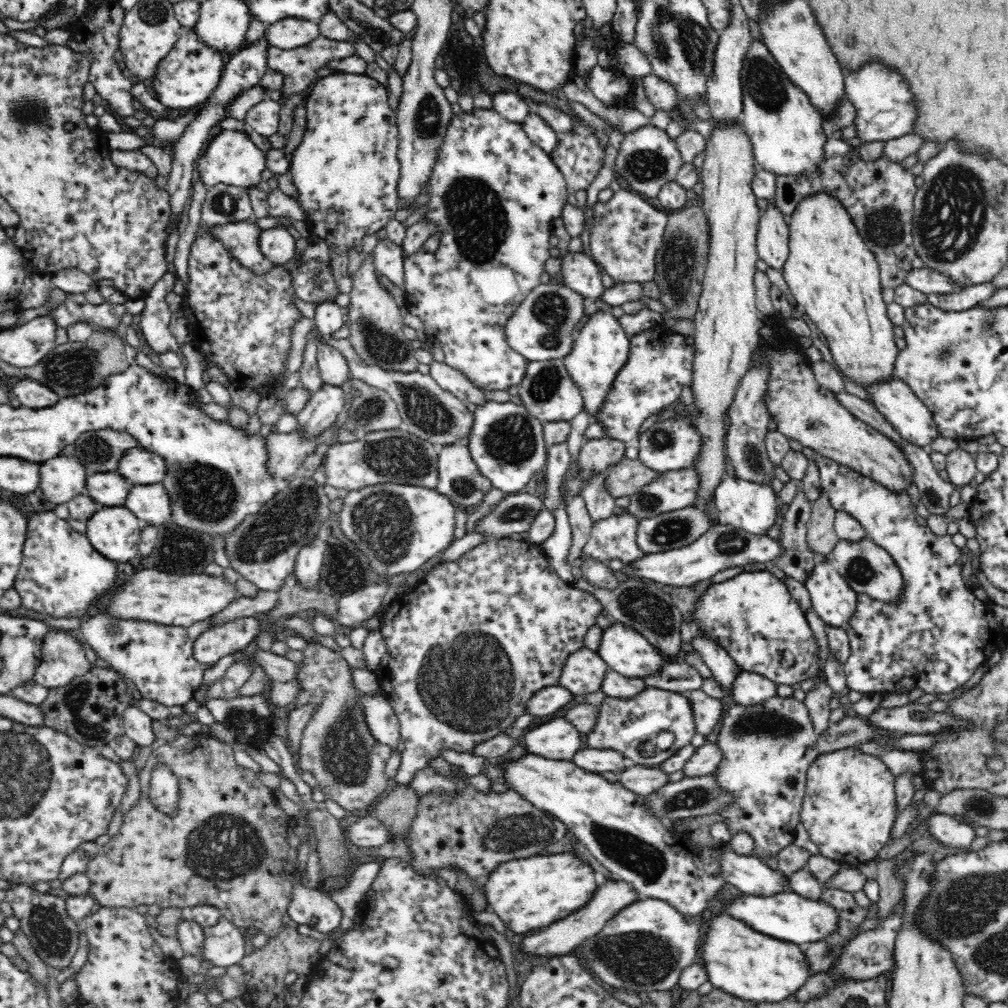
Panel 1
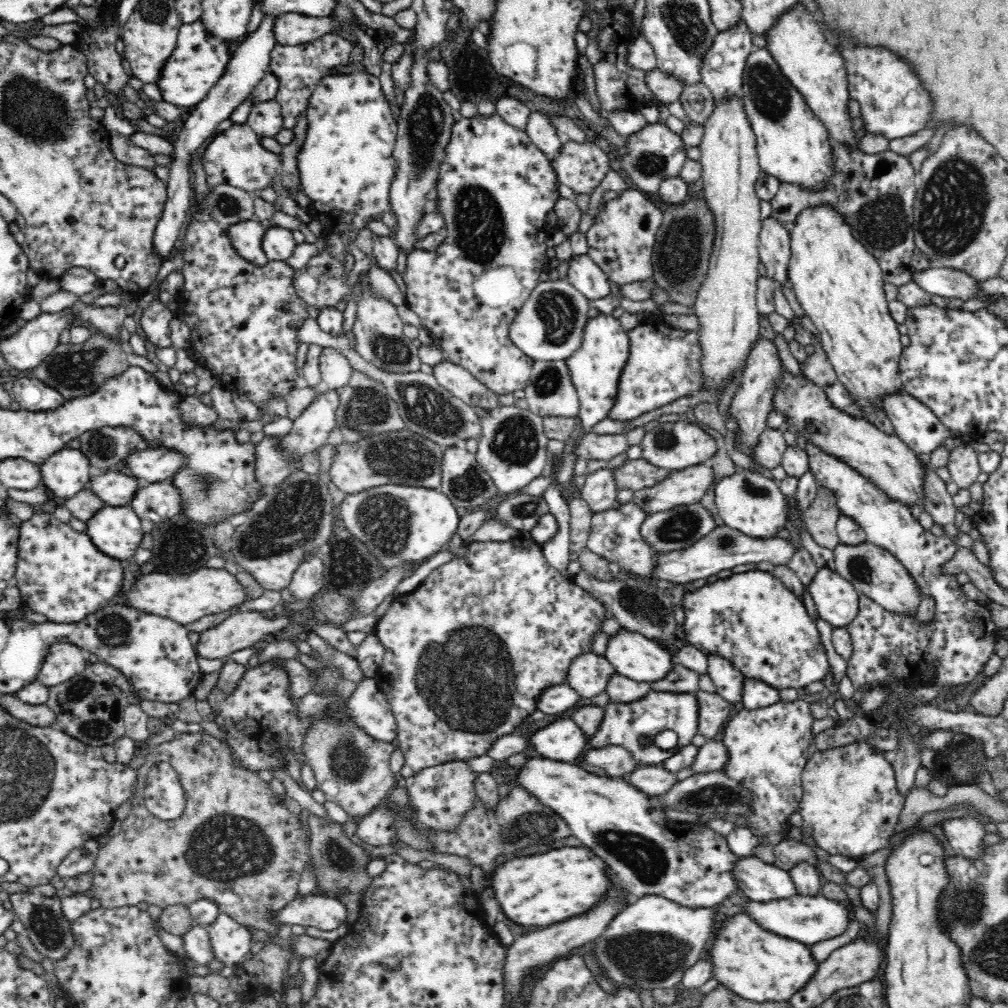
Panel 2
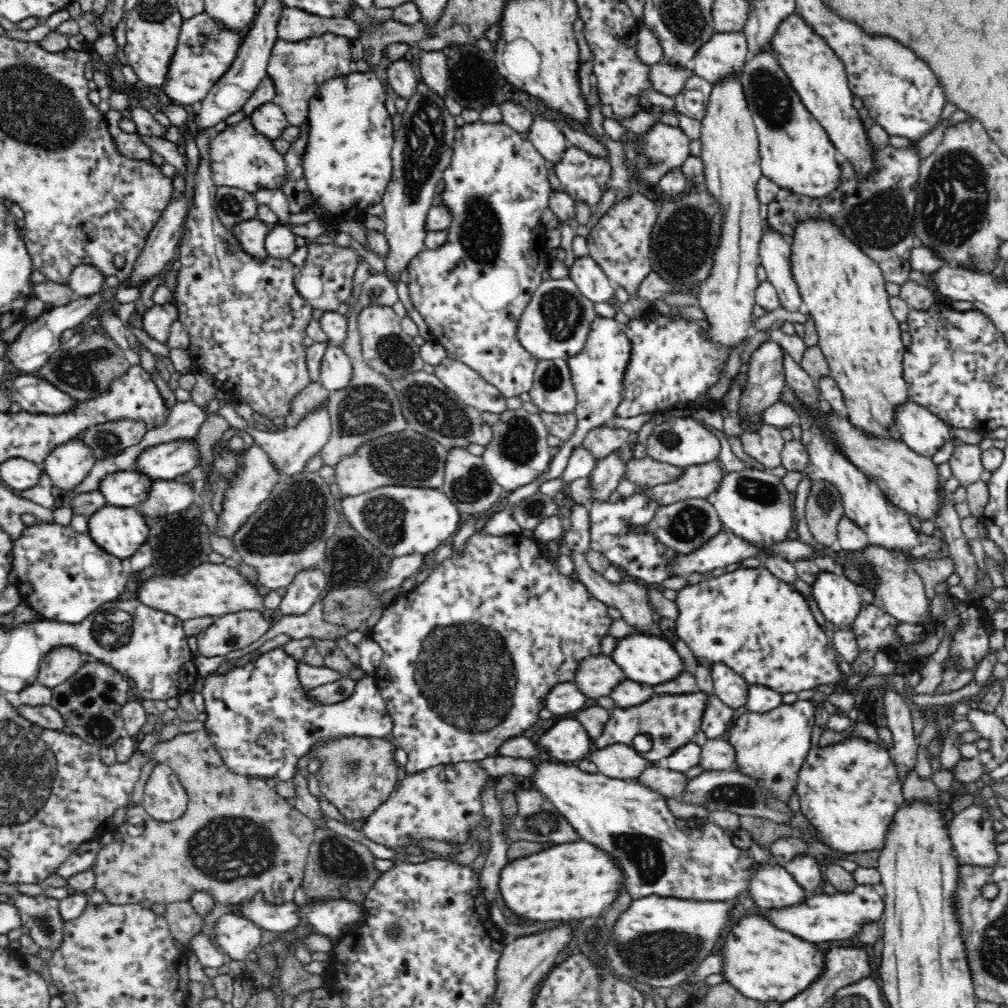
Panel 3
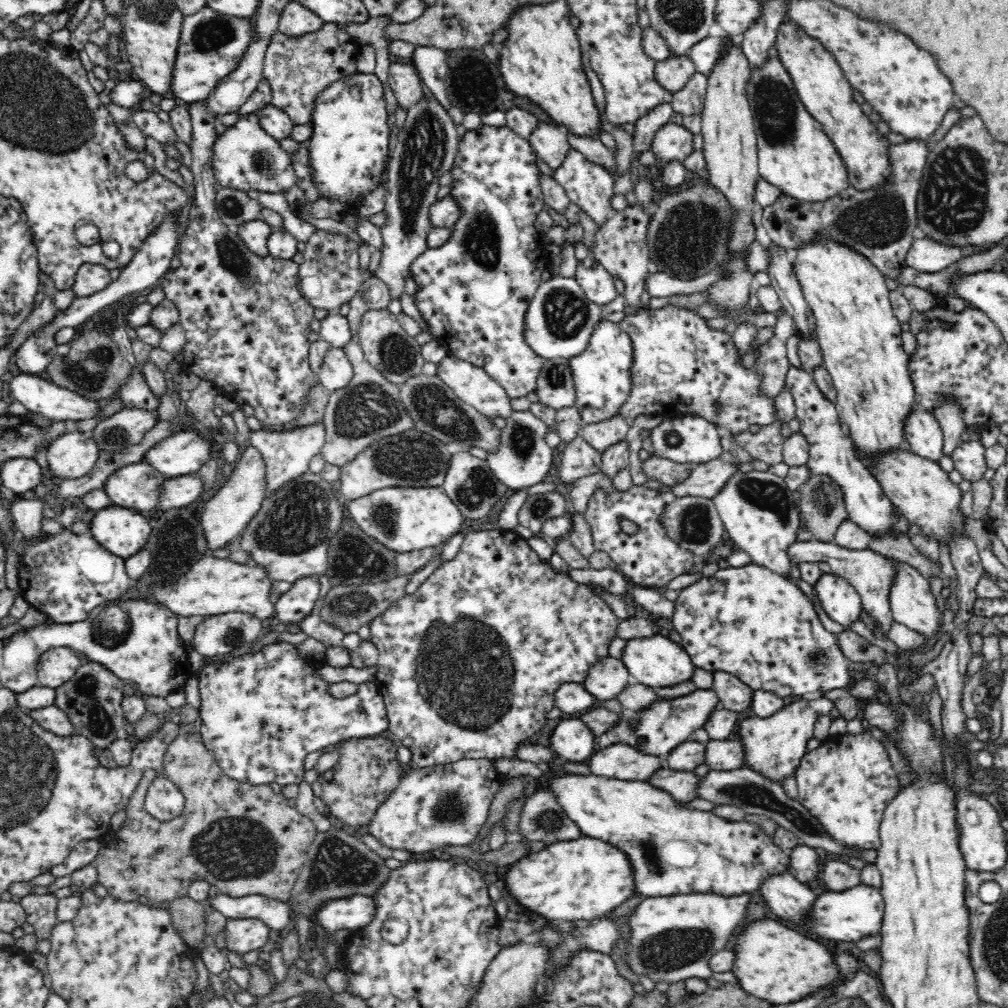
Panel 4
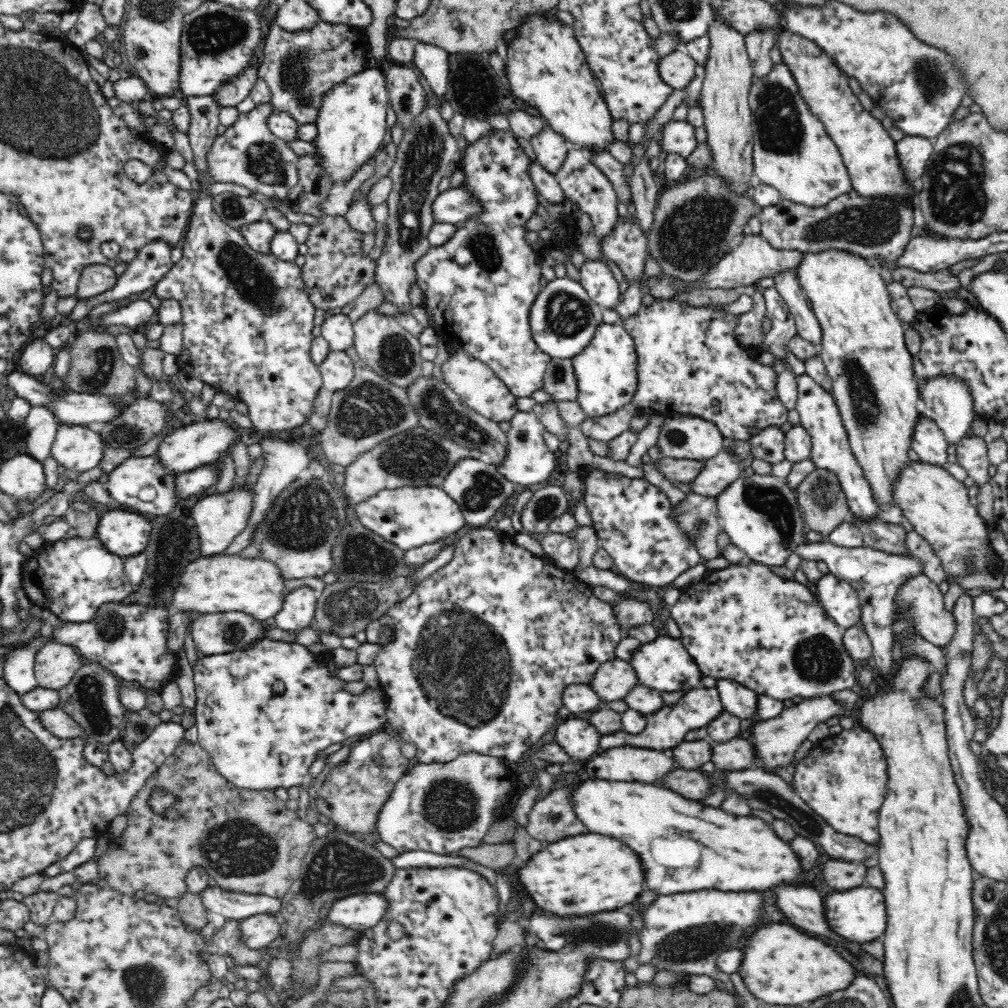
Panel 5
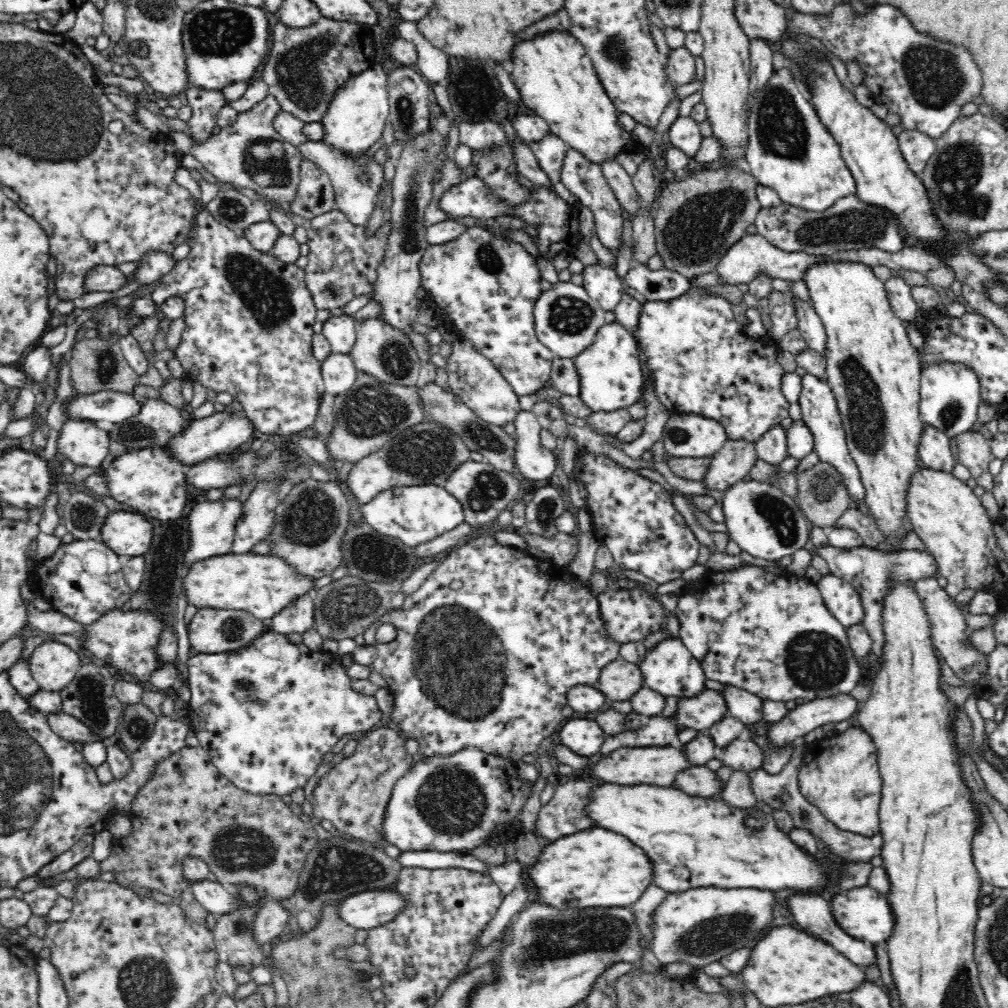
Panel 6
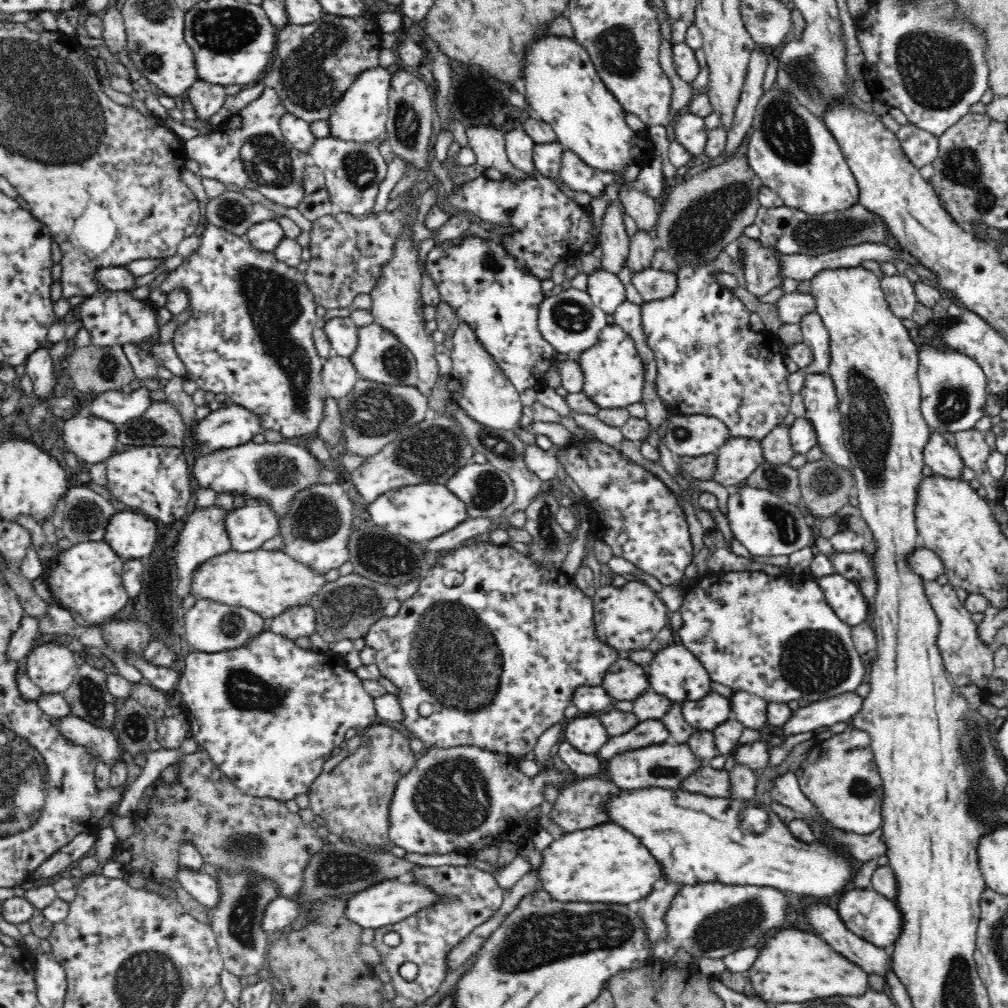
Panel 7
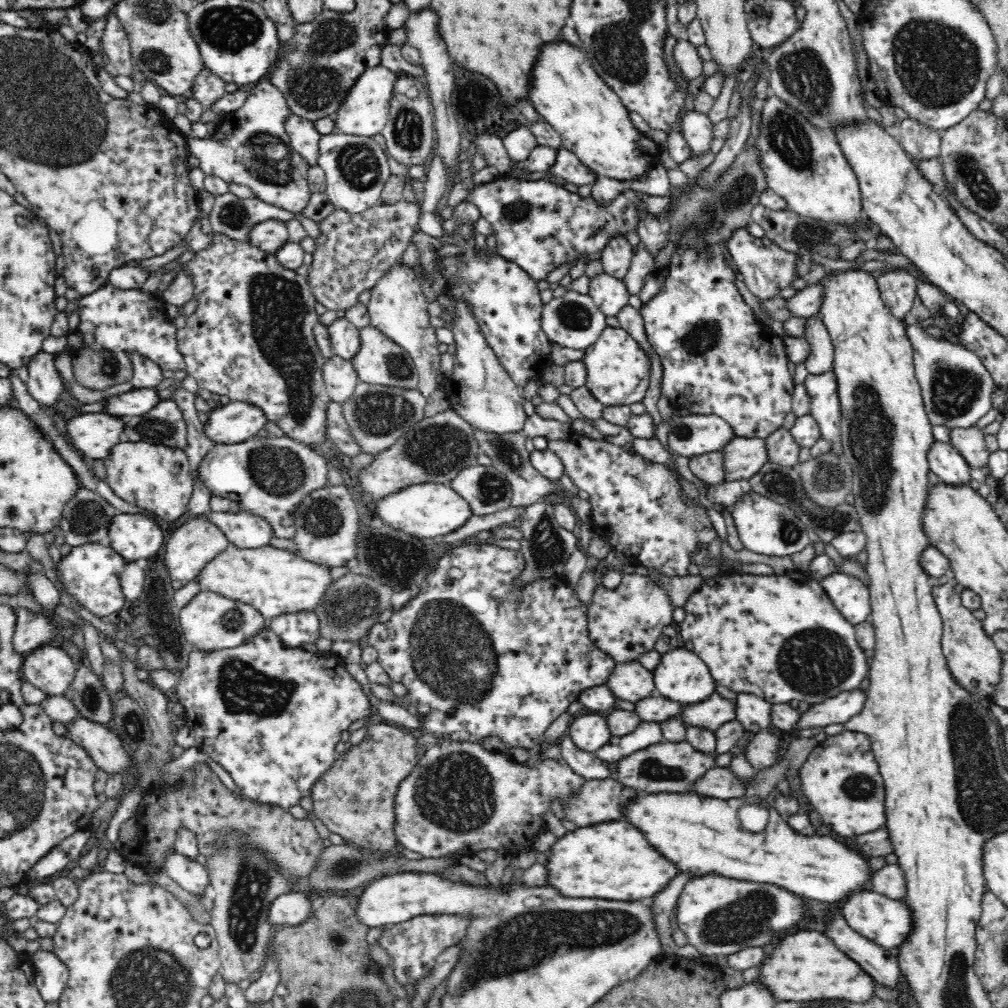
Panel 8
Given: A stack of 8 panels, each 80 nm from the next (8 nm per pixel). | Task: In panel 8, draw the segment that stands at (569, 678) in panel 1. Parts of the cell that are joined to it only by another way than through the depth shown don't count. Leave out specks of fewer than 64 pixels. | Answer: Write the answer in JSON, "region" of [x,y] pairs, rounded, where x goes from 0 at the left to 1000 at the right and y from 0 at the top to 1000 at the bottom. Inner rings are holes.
{"region":[[[632,656],[613,658],[601,680],[611,691],[625,696],[633,696],[652,688],[648,667],[641,665]]]}

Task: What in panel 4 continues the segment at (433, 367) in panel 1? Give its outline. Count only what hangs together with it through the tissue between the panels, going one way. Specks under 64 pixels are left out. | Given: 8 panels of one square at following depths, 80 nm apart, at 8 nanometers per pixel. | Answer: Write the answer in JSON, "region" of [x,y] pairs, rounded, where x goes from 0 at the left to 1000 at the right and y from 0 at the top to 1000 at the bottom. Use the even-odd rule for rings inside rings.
{"region":[[[444,351],[438,359],[435,361],[434,372],[458,396],[485,416],[504,415],[508,407],[508,397],[502,390],[502,386],[490,377],[480,365],[466,360],[464,357]]]}

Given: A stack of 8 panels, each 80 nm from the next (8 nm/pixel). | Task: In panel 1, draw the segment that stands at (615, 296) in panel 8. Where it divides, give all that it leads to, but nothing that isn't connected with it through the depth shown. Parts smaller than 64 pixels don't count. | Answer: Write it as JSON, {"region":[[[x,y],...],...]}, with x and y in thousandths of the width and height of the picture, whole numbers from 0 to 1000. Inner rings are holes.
{"region":[[[563,250],[557,257],[556,269],[560,282],[587,298],[595,296],[599,292],[597,268],[583,252]]]}

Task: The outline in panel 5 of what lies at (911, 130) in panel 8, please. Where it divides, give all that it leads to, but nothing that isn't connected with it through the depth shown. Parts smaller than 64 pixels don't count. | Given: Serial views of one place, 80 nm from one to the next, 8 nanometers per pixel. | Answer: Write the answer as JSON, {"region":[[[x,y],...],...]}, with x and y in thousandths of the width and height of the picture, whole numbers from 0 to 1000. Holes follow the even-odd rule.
{"region":[[[898,133],[890,141],[889,150],[902,179],[911,182],[926,149],[926,140],[911,134]]]}

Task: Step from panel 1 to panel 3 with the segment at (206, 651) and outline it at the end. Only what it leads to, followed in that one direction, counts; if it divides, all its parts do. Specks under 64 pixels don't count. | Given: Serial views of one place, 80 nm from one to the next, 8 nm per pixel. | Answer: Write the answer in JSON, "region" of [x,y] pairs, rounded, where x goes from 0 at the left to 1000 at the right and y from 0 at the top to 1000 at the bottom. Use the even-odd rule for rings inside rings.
{"region":[[[253,606],[227,608],[212,615],[194,631],[195,646],[200,651],[223,651],[240,645],[255,636],[266,624],[268,617]]]}

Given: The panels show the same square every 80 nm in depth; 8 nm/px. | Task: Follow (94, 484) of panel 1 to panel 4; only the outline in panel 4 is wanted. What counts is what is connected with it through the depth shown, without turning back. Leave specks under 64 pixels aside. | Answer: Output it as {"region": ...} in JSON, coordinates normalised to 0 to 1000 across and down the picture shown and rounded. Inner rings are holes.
{"region":[[[143,455],[116,464],[104,476],[103,486],[117,503],[155,508],[159,506],[159,488],[168,475]]]}

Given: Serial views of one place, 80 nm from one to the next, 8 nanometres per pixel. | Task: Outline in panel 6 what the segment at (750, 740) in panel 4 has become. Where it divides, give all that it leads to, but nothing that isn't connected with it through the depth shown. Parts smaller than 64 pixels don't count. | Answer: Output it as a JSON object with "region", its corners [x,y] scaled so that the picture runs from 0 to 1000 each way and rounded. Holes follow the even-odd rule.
{"region":[[[842,688],[800,695],[783,704],[776,716],[764,717],[760,732],[768,742],[797,735],[800,729],[817,718],[827,718],[835,714],[846,715],[853,697]]]}

